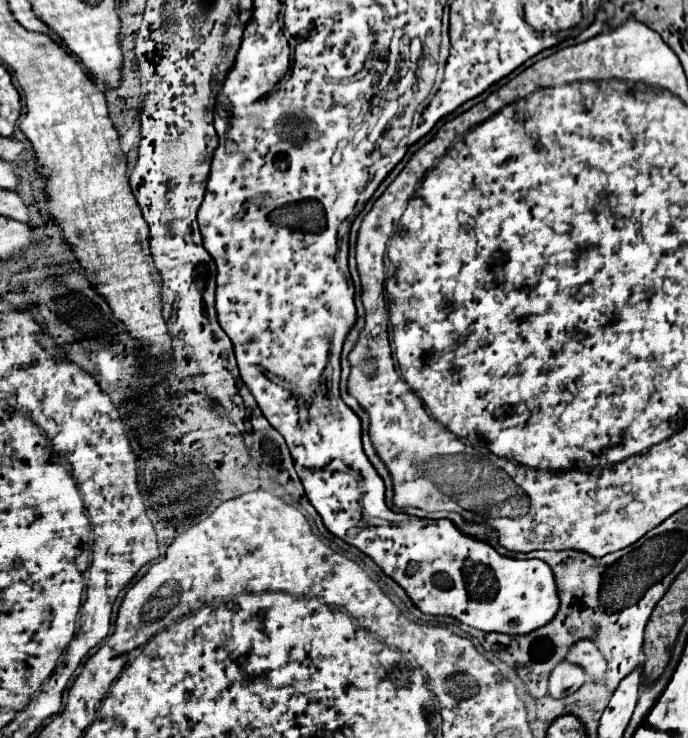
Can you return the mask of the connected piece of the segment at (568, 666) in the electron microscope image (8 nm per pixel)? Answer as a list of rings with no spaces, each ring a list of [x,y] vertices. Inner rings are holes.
[[[563,659],[549,675],[549,695],[551,697],[565,697],[577,691],[585,681],[585,671],[577,663],[569,663]]]

